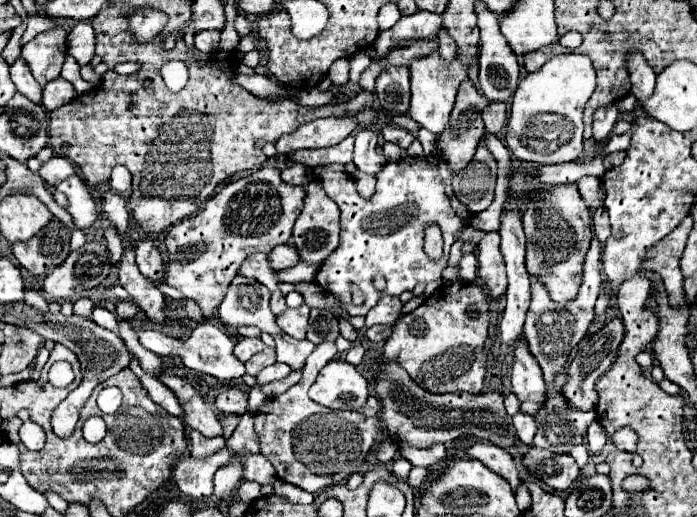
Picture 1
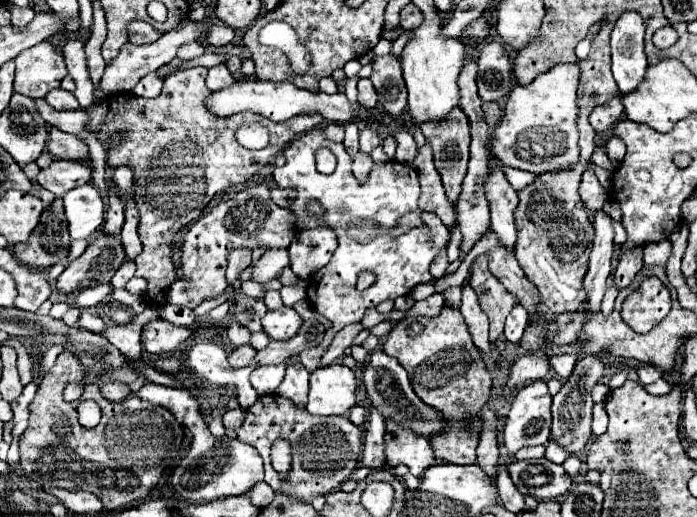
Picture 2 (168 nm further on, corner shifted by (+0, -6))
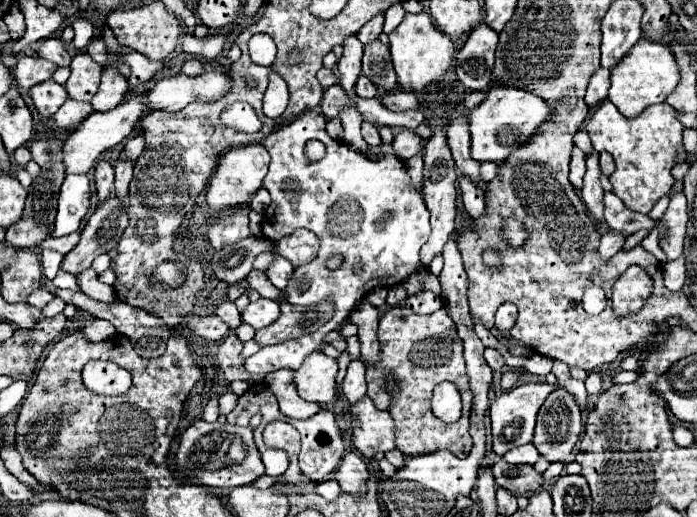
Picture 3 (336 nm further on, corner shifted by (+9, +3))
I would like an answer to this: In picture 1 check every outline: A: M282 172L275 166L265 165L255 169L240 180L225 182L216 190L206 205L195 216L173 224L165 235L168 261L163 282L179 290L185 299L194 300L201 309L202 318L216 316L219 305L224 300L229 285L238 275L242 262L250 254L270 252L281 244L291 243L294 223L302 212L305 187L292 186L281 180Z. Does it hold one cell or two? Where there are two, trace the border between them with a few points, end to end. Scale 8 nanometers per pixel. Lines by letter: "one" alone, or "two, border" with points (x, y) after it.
A: one

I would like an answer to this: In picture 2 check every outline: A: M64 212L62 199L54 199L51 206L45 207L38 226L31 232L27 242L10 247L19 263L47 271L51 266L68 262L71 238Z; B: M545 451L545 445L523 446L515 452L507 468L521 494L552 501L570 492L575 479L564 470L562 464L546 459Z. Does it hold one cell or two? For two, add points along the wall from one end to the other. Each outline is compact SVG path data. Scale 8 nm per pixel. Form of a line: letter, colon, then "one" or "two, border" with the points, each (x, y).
A: one
B: two, border (543, 457), (532, 460), (513, 460)

